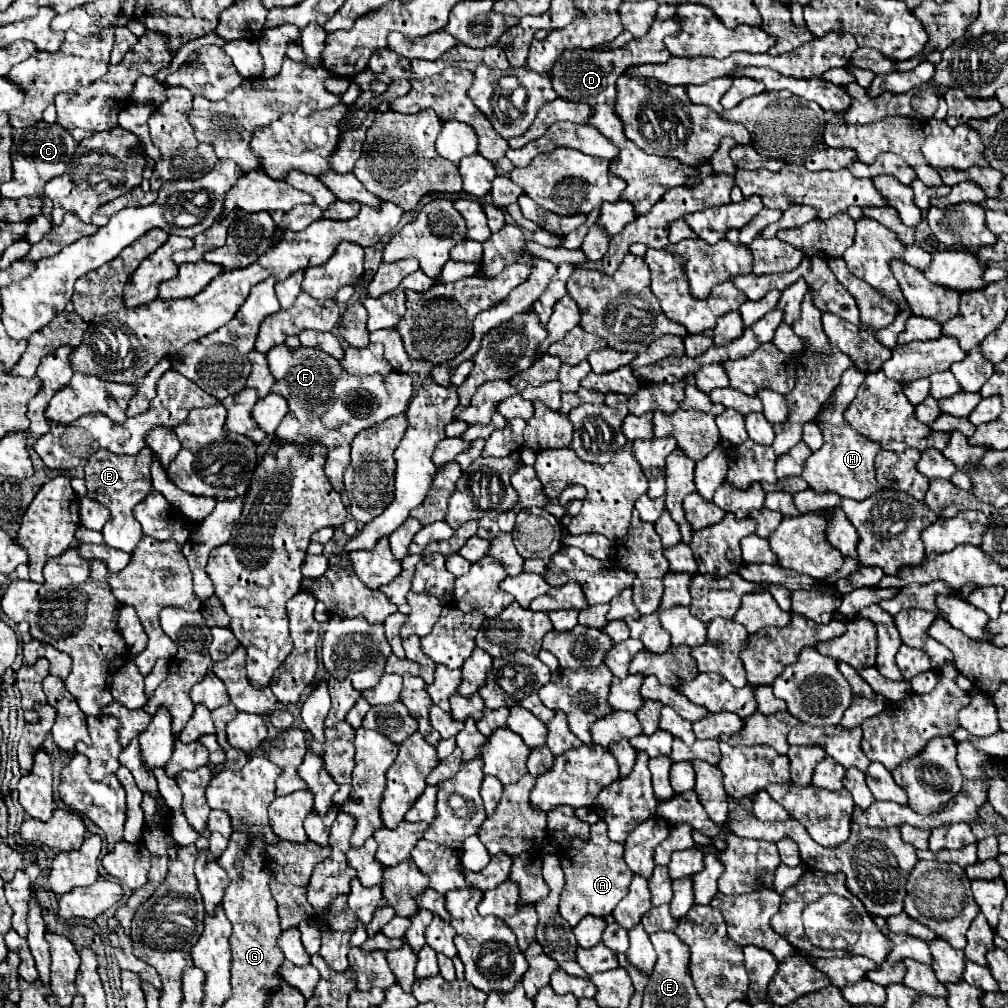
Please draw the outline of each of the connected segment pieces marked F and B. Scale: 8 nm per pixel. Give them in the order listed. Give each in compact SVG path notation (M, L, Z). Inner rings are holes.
M276 345L268 351L268 365L270 373L274 375L276 383L272 387L274 393L282 395L290 411L276 429L274 437L280 443L292 443L298 449L306 447L308 443L320 443L328 449L324 471L332 483L332 487L342 493L344 491L344 471L350 465L350 443L354 435L360 431L406 411L408 399L412 395L412 377L406 373L392 373L388 377L368 375L368 377L354 377L346 373L336 359L320 349L298 347L288 349L286 345ZM336 401L342 401L344 407L350 411L346 423L340 423L336 429L328 429L322 421L322 415L334 407Z
M96 451L86 461L84 473L86 473L88 497L96 499L98 503L102 503L104 507L110 509L110 521L102 529L106 545L132 553L136 543L142 539L142 527L132 517L132 507L136 503L140 503L152 489L150 465L152 465L152 453L142 453L142 451L140 451L140 455L134 455L134 457L116 455L110 451Z

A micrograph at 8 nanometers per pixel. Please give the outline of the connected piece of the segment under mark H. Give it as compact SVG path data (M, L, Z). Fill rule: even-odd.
M850 367L844 371L842 379L840 379L840 387L836 389L836 405L822 409L820 415L816 417L816 423L824 435L824 445L810 455L808 463L804 465L804 475L802 479L810 485L810 489L826 493L838 493L840 497L848 497L854 501L864 501L868 499L868 495L874 495L880 487L876 483L876 467L874 467L874 459L880 453L880 445L860 433L856 433L850 423L844 419L844 409L846 409L846 401L842 397L854 397L856 389L862 385L864 381L864 373L856 371L856 367Z

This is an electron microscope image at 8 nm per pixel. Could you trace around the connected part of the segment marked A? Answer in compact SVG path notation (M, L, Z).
M602 821L590 825L590 839L580 841L574 839L570 849L560 849L568 853L560 853L560 863L566 875L566 885L560 895L560 915L574 927L578 925L580 919L586 915L596 915L596 917L606 917L614 911L614 907L624 899L628 893L630 881L632 881L632 871L622 859L624 845L612 843L606 833L606 825Z

